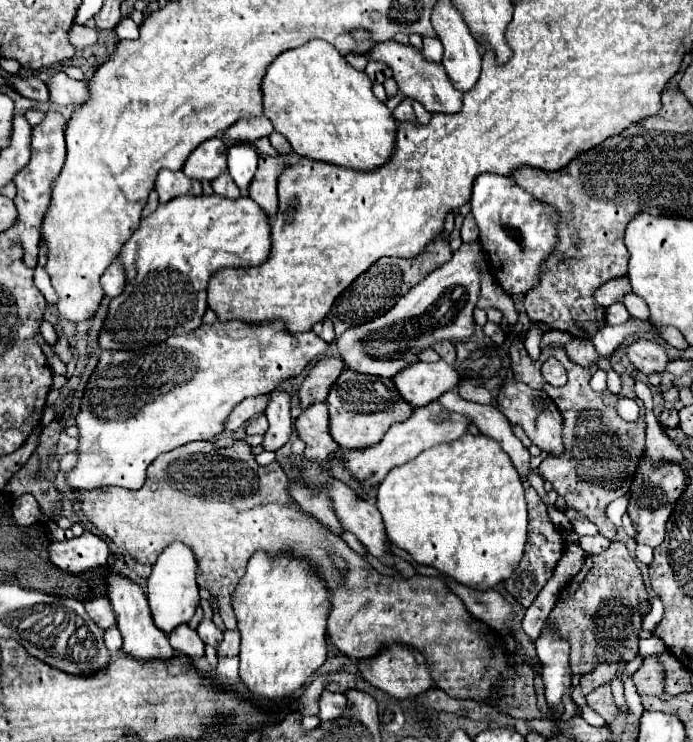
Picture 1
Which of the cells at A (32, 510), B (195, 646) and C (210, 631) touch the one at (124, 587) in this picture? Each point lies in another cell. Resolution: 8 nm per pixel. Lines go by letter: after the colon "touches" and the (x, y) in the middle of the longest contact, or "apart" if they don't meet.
A: apart
B: touches (169, 643)
C: apart

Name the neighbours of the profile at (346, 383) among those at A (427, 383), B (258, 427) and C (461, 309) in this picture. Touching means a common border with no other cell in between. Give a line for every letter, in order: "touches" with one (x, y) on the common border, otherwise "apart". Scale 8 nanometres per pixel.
A: touches (400, 394)
B: apart
C: touches (368, 373)

